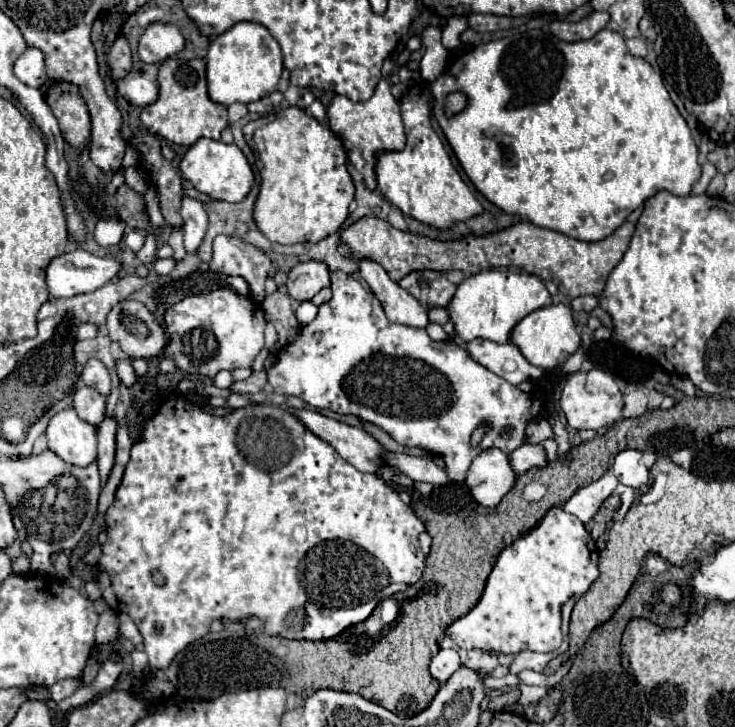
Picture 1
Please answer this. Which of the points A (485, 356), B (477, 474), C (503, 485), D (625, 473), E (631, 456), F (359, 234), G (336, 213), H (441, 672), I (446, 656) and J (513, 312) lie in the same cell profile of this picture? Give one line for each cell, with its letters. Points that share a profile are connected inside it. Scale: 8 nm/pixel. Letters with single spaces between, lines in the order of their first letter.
A
B C
D E
F
G
H I
J

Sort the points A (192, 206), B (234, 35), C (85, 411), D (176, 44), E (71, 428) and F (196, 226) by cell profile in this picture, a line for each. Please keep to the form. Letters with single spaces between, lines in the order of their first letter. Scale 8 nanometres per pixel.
A F
B
C
D
E

